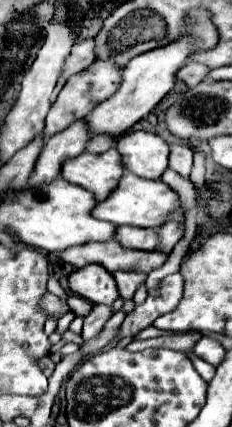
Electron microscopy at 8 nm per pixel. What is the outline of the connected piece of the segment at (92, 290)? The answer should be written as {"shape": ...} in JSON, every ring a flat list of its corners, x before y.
{"shape":[[97,264,75,270,69,276,69,288,71,288,71,292,79,294,81,298,89,300,91,304,111,306,119,298,117,284,115,284,111,272,107,272,105,268,101,268]]}

